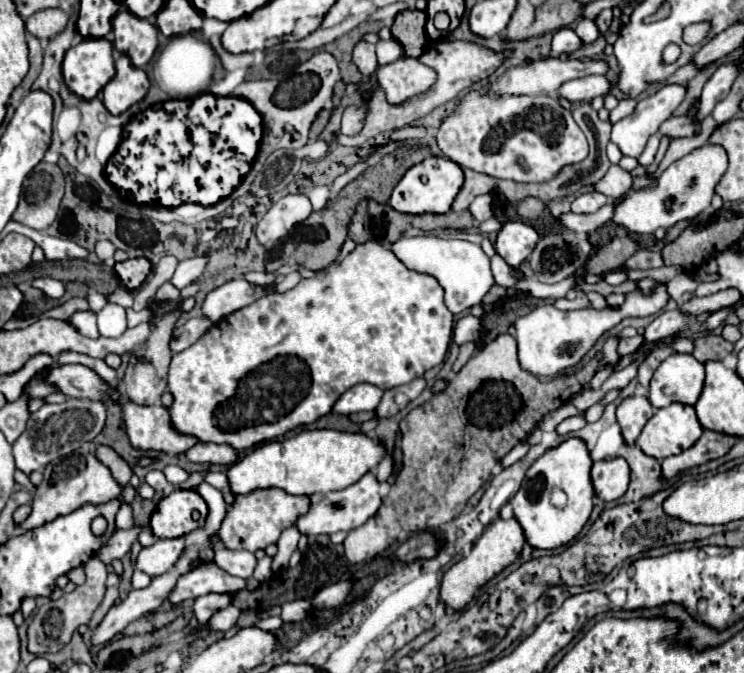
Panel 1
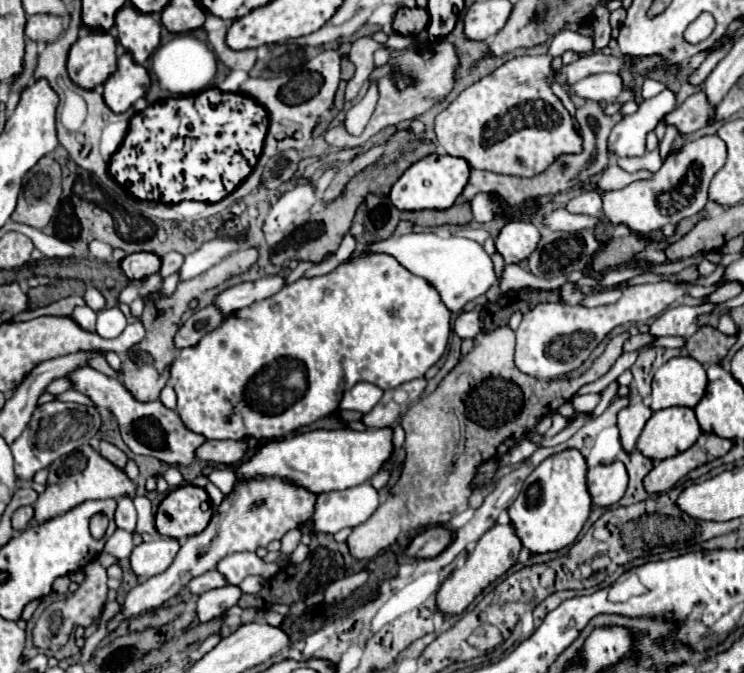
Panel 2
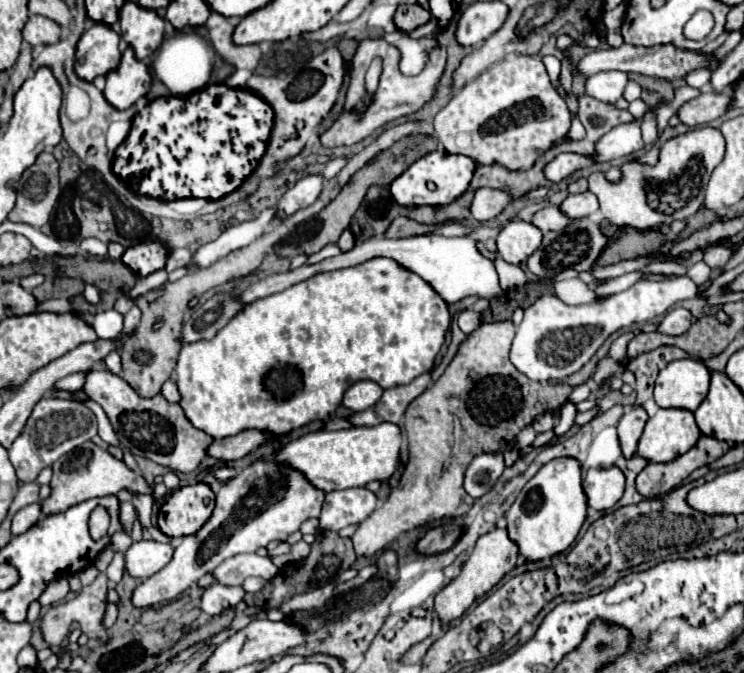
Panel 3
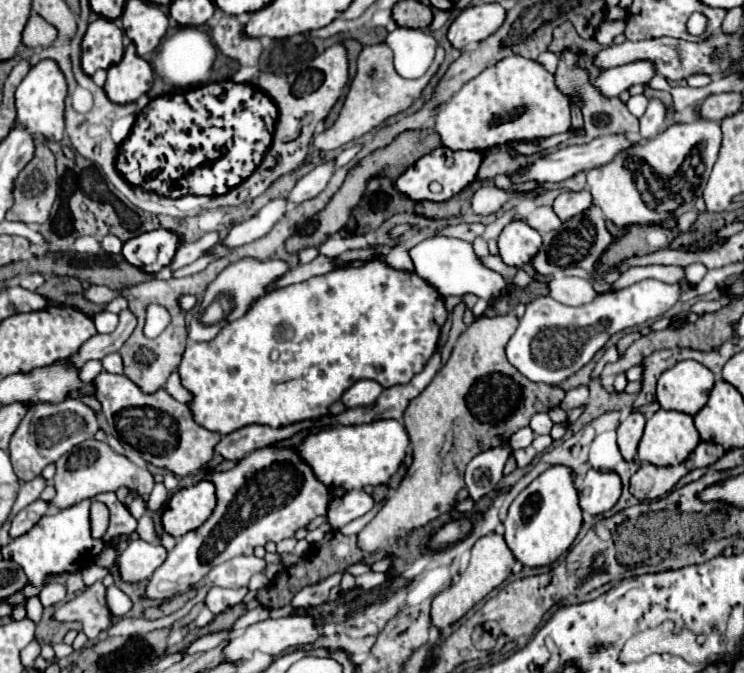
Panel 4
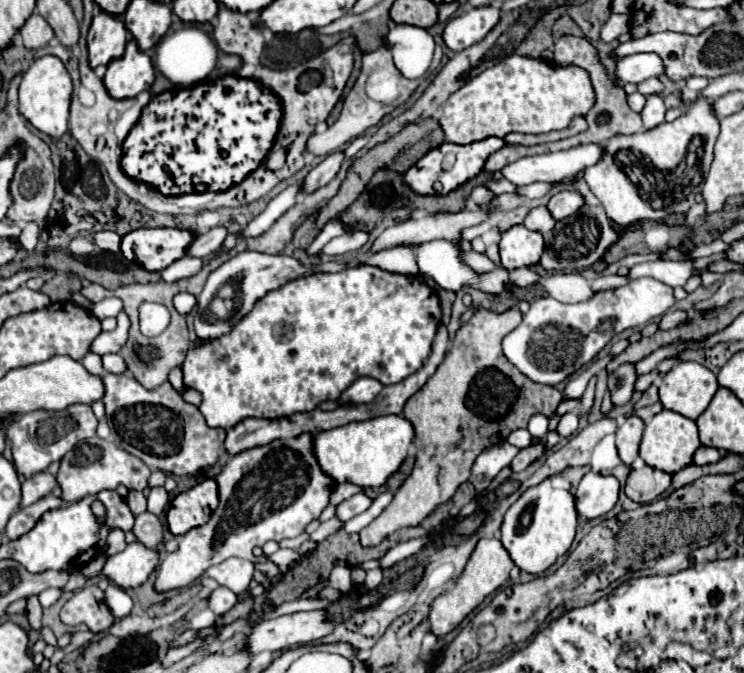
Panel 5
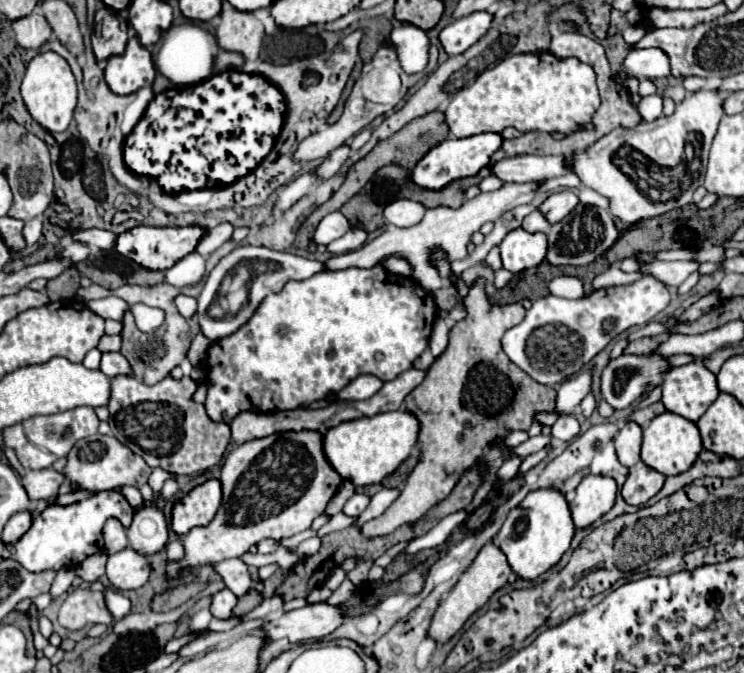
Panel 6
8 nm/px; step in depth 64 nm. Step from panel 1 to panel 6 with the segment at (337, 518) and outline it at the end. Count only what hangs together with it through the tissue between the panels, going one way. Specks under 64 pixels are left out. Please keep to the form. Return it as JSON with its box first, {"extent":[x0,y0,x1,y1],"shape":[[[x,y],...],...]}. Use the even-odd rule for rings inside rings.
{"extent":[344,494,370,516],"shape":[[[354,494],[354,496],[346,502],[344,512],[346,512],[348,516],[358,516],[358,514],[362,514],[362,512],[366,510],[368,502],[370,502],[370,498],[368,498],[366,494]]]}

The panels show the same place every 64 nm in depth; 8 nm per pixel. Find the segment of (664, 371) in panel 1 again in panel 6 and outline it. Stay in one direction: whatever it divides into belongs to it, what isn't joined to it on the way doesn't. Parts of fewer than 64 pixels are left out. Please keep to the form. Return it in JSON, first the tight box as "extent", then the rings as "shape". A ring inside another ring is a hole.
{"extent":[662,364,718,422],"shape":[[[702,364],[672,368],[662,382],[662,404],[690,422],[696,422],[718,398],[716,376]]]}

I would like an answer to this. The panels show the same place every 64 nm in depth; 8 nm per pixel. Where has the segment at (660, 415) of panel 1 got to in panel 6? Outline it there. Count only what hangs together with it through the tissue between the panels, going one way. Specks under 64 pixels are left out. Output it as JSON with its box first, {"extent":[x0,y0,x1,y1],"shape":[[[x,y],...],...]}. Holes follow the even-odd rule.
{"extent":[642,412,702,476],"shape":[[[664,412],[656,416],[650,426],[644,430],[644,442],[642,442],[642,462],[662,476],[676,476],[686,472],[702,452],[702,442],[700,442],[700,432],[694,422],[674,414],[674,412]]]}

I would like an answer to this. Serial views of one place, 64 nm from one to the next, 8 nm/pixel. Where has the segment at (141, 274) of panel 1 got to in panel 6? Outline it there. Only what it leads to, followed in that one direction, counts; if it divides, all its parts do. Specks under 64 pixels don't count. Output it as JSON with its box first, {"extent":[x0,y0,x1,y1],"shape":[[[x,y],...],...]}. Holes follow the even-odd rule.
{"extent":[114,226,208,270],"shape":[[[136,226],[128,232],[122,232],[116,236],[114,248],[122,256],[134,260],[136,264],[148,268],[148,270],[168,270],[178,260],[182,260],[186,254],[194,252],[198,242],[208,230],[202,226],[184,226],[184,228],[152,228],[152,226]]]}

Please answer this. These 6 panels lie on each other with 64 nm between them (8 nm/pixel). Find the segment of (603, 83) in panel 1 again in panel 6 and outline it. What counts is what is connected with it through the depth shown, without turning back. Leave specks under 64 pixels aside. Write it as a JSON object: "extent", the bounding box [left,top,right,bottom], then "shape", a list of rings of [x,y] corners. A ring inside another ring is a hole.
{"extent":[624,48,670,78],"shape":[[[634,48],[624,60],[624,70],[636,78],[666,78],[670,76],[668,54],[660,48]]]}

